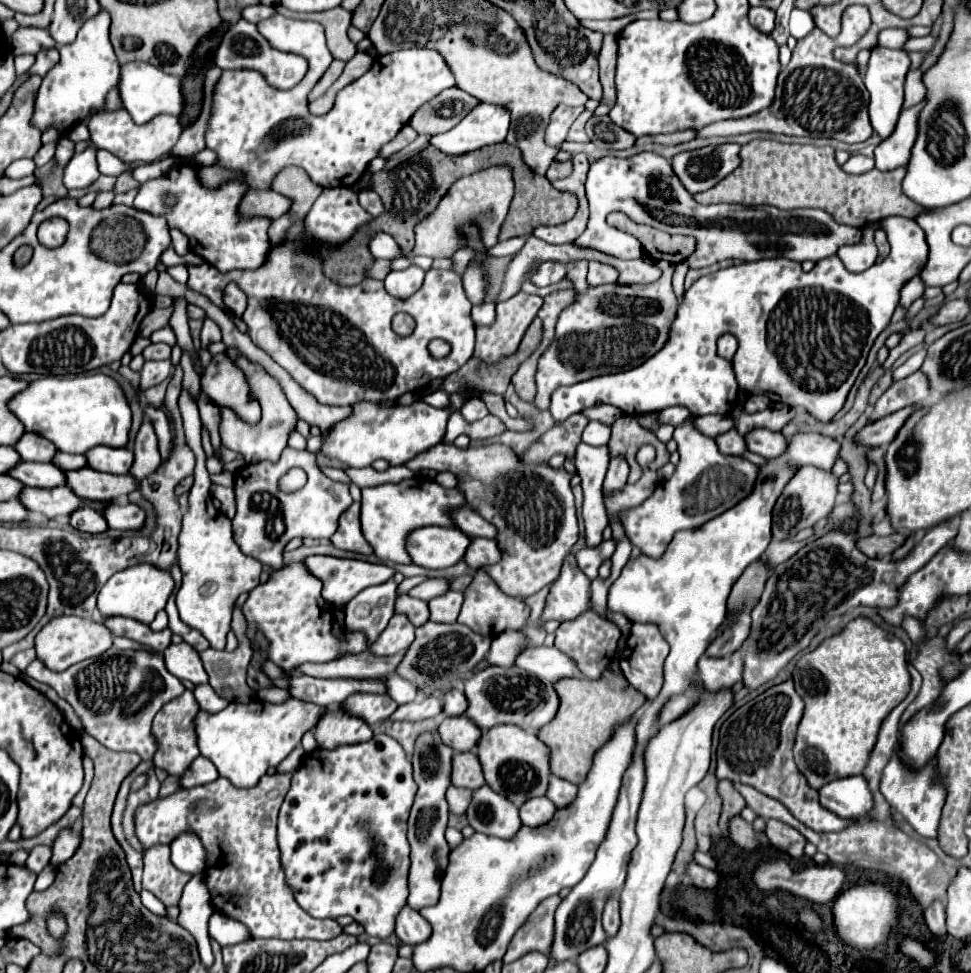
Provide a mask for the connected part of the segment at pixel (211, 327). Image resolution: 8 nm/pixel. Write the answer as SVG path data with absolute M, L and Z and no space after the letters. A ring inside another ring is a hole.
M210 318L203 320L203 326L200 333L201 346L200 349L207 349L208 345L213 342L222 340L222 334L219 326Z

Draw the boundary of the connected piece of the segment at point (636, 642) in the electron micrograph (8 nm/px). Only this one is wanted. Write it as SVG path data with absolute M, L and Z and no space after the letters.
M634 623L620 669L628 683L652 701L662 687L662 665L669 654L669 644L656 625Z

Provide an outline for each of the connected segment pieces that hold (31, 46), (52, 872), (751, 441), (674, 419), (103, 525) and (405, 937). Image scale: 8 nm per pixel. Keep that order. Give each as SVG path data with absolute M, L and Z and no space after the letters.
M20 27L14 35L6 37L6 43L12 55L22 55L22 53L36 55L36 51L56 47L52 35L48 35L46 29L38 29L38 27Z
M51 864L48 865L39 875L37 875L34 892L46 890L55 880L56 870Z
M754 429L744 439L748 443L748 451L766 459L776 459L776 455L782 455L788 449L788 439L782 433L770 429Z
M676 405L676 407L662 409L662 411L660 411L660 421L670 423L670 425L674 425L674 427L676 427L676 425L680 425L688 415L690 415L688 407L680 407L680 405Z
M90 507L74 511L72 517L70 517L70 525L74 529L78 529L82 533L90 533L90 535L102 535L102 533L108 531L106 519L98 511L94 511Z
M404 907L396 917L396 935L402 943L420 945L428 941L428 937L432 935L430 931L432 931L430 923L410 907Z

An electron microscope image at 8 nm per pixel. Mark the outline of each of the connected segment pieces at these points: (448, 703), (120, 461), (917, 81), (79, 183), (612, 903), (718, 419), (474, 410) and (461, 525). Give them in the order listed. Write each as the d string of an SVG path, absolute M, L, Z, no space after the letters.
M452 689L446 693L444 697L444 715L464 715L464 711L468 709L468 699L462 691Z
M94 447L86 453L88 457L88 467L104 473L114 473L114 475L126 475L130 473L132 467L132 449L122 447Z
M910 69L906 75L906 101L904 107L912 107L916 103L920 103L926 95L924 91L924 81L922 81L922 71L920 69Z
M88 147L84 153L74 155L64 167L64 185L68 189L82 189L96 181L100 175L96 163L96 147Z
M608 899L606 909L604 909L602 923L604 923L604 931L606 931L606 935L608 935L608 937L616 935L616 931L620 929L620 911L618 911L618 899Z
M708 415L708 417L694 417L694 425L704 431L708 437L718 437L722 433L728 433L736 427L734 419L730 415Z
M470 403L470 405L464 405L462 407L462 417L468 421L468 423L474 423L474 421L480 421L482 417L488 415L488 409L484 403Z
M468 509L454 511L454 521L456 521L458 529L462 529L468 537L496 539L496 527L492 527L492 523L488 523L476 511L468 511Z

